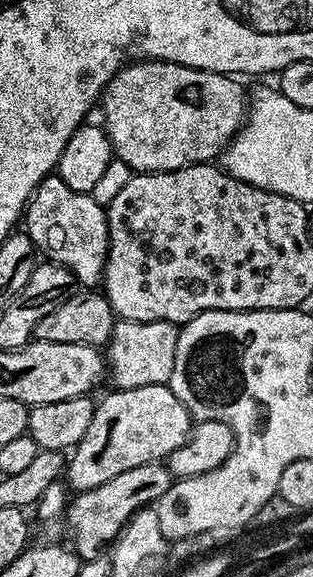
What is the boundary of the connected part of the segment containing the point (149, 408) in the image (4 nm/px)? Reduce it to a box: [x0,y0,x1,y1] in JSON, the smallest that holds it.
[67,385,195,493]

